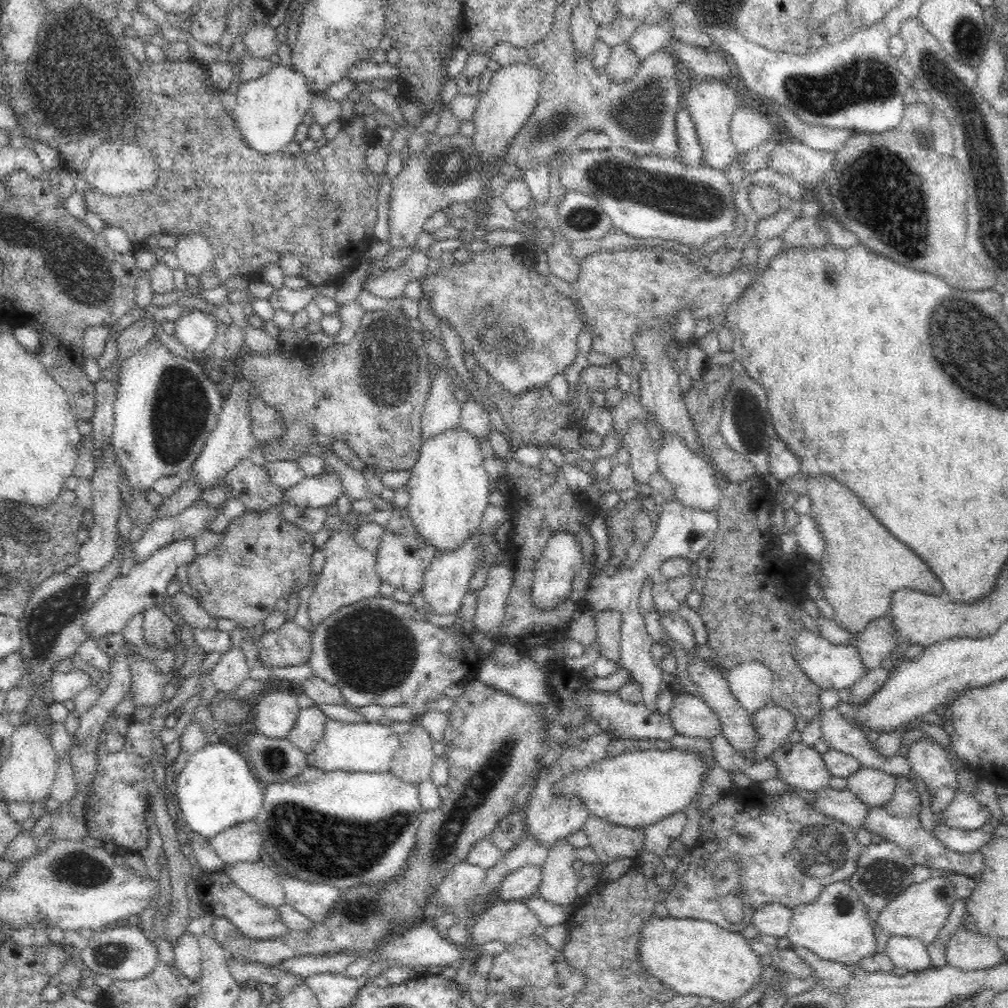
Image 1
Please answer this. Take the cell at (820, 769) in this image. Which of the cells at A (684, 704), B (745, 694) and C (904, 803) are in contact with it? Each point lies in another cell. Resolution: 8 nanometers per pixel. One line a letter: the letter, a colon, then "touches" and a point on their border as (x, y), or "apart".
A: apart
B: apart
C: apart

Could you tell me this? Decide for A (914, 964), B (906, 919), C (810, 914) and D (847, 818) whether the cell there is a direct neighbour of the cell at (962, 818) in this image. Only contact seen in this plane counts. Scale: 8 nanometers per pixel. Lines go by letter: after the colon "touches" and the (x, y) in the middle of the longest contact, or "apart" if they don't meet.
A: apart
B: apart
C: apart
D: apart

